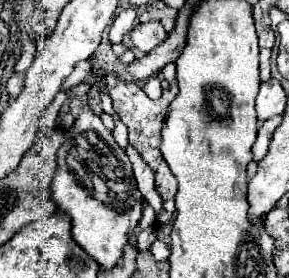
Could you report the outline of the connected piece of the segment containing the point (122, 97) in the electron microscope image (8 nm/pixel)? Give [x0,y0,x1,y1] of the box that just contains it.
[104,72,178,202]

